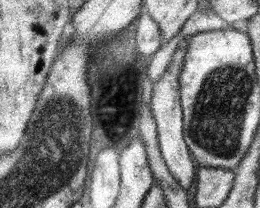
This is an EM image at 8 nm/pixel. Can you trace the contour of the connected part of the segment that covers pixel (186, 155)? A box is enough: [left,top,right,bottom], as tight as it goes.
[150,37,198,190]

